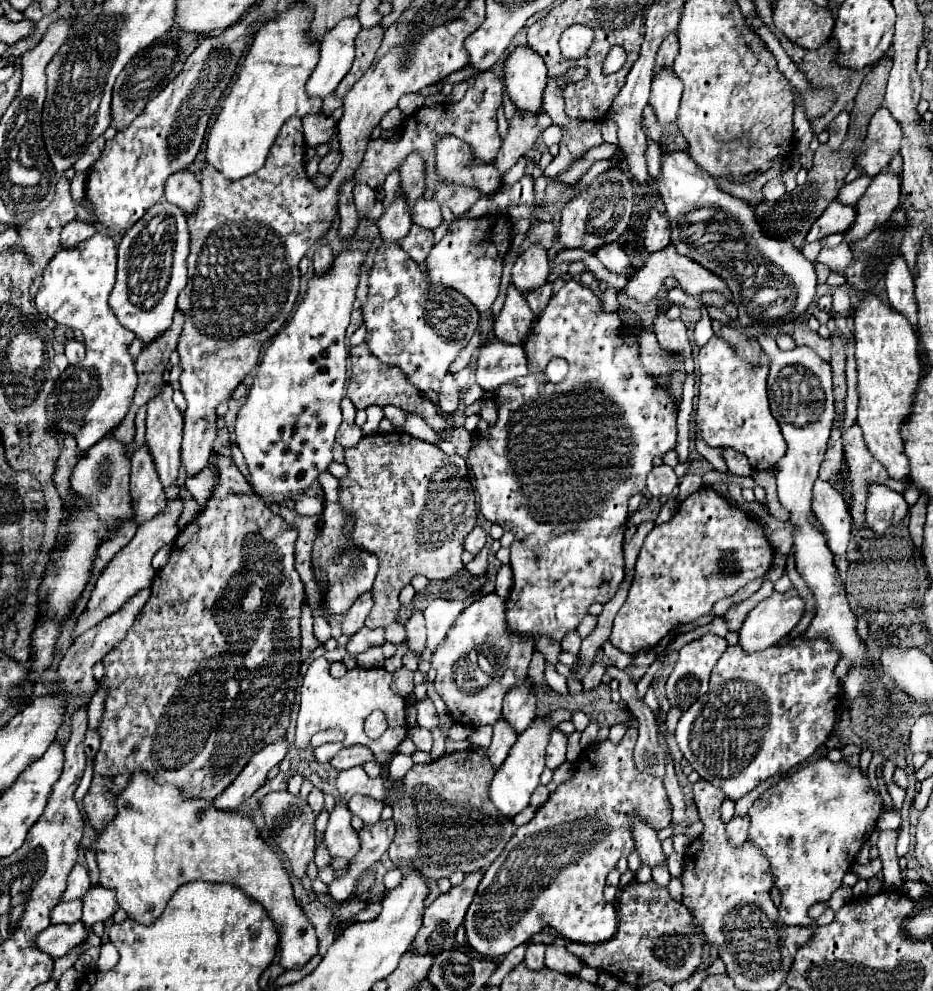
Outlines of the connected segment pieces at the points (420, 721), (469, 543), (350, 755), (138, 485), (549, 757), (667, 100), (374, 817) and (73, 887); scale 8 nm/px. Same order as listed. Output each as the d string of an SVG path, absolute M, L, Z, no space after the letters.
M431 699L417 701L415 707L417 707L417 725L419 727L423 727L423 729L437 729L439 727L439 717L437 717L437 711L435 711Z
M479 525L465 537L465 549L471 551L471 553L479 553L483 547L485 547L485 539L487 539L487 533L485 529L481 529Z
M345 747L329 761L329 765L335 771L345 771L355 765L363 765L367 761L371 761L371 751L367 751L365 747Z
M141 445L131 457L131 497L135 499L135 519L139 525L149 521L165 505L163 485L157 477L157 469L149 447Z
M561 731L551 733L551 741L547 745L547 755L545 755L545 765L549 769L557 769L559 765L565 763L565 753L567 753L567 737Z
M663 67L653 77L649 105L653 107L657 121L661 125L677 121L681 91L683 91L683 83L679 83L679 77L675 75L675 71L671 67Z
M353 797L349 803L349 809L353 815L361 817L363 823L375 823L379 821L379 815L383 811L383 803L377 801L377 799L371 799L371 797Z
M75 865L69 873L69 879L67 879L67 891L63 895L63 901L67 899L81 899L87 891L89 891L91 883L89 883L89 875L87 875L87 869L83 865Z

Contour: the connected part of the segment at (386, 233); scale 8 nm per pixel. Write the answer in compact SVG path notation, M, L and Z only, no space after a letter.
M401 193L383 213L383 217L377 221L379 231L385 241L399 241L409 233L411 227L411 213L405 201L405 195Z

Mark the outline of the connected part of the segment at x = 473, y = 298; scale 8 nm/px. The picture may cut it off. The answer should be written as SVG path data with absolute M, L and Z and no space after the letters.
M459 215L447 229L441 243L433 247L427 257L427 275L433 283L441 283L463 293L481 313L489 311L501 281L503 259L511 247L511 223L503 215L485 215L469 219Z

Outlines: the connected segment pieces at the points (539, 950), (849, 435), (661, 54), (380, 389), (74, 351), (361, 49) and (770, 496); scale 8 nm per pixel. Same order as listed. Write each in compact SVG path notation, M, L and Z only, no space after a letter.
M527 943L527 953L525 953L525 963L531 969L543 969L543 955L545 955L545 945L541 943Z
M853 425L849 431L843 433L843 451L849 465L849 475L853 483L853 503L851 515L857 527L863 527L863 511L865 511L865 497L867 497L867 483L875 479L875 483L887 483L893 491L903 493L909 479L895 481L887 475L887 469L867 451L867 445L861 435L861 427Z
M671 31L671 35L667 35L657 51L657 65L655 65L655 71L659 71L659 67L663 65L671 65L675 55L677 55L677 31Z
M361 343L357 347L351 347L351 379L349 379L349 385L347 385L347 395L351 397L353 405L357 409L367 409L369 405L379 405L379 407L385 407L385 405L395 405L403 411L413 411L413 413L419 413L427 425L431 429L435 429L437 433L447 433L449 431L449 417L445 415L439 415L439 411L435 411L435 403L423 399L419 395L419 391L415 389L413 383L407 383L405 375L395 369L395 367L387 367L385 363L379 363L369 351L367 351L367 345Z
M71 339L71 341L65 343L65 355L67 355L69 365L81 363L85 359L85 345L79 343L79 341L75 341L75 339Z
M373 27L373 29L363 29L355 41L355 47L357 47L357 57L355 57L355 63L351 67L351 71L345 75L345 79L339 83L337 87L337 97L345 97L347 91L357 83L357 79L369 69L369 65L373 63L373 57L375 57L375 51L379 49L381 45L381 39L383 39L383 29L381 27Z
M755 471L755 473L753 473L753 479L755 479L757 485L765 490L767 505L769 505L771 515L777 517L780 521L788 521L790 514L788 511L785 511L779 503L776 479L773 477L773 473L771 473L771 471Z

